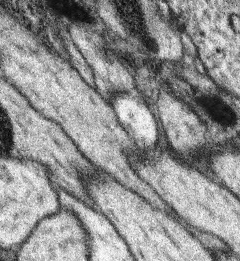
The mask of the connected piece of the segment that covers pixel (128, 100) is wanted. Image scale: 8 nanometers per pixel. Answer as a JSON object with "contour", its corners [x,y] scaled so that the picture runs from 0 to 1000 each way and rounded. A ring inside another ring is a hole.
{"contour":[[[567,345],[558,360],[538,352],[479,364],[458,406],[488,437],[504,483],[604,582],[642,582],[658,567],[667,498],[650,475],[650,444],[600,398],[600,375]]]}

